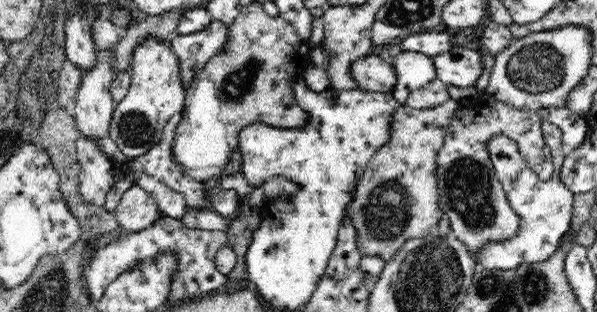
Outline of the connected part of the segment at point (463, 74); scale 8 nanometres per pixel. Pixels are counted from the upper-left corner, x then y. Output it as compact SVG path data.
M457 46L432 57L436 77L446 86L455 85L460 88L476 85L483 62L485 60L482 57L479 59L477 51Z

